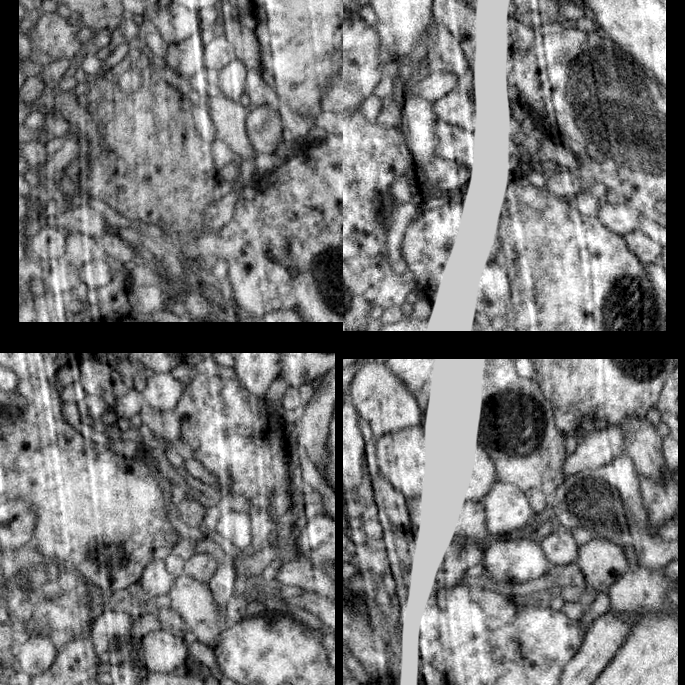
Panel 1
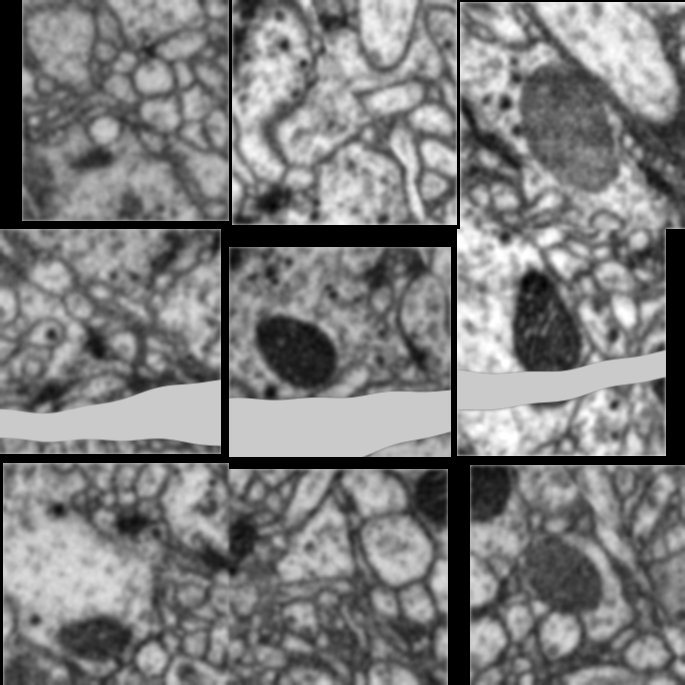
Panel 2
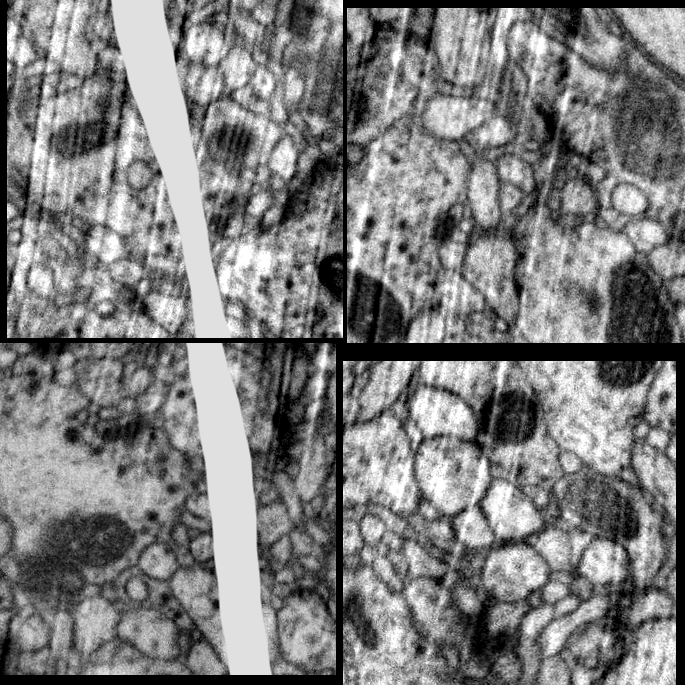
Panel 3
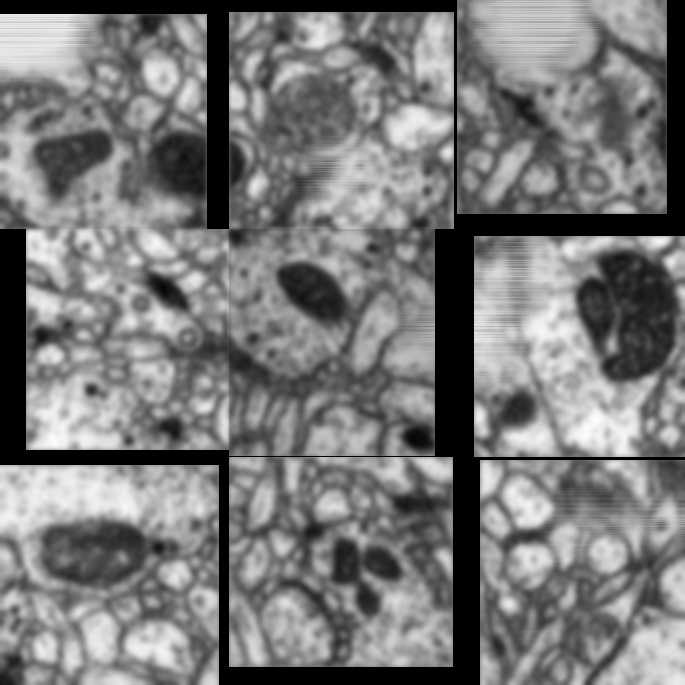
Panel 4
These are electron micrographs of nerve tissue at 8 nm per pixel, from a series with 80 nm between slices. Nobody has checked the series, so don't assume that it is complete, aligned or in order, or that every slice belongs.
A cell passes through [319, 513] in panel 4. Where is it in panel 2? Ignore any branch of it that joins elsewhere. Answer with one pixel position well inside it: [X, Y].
[302, 618]

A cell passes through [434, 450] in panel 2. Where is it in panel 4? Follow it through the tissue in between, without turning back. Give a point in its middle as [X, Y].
[486, 365]

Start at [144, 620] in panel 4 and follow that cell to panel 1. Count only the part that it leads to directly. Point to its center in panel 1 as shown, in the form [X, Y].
[163, 652]

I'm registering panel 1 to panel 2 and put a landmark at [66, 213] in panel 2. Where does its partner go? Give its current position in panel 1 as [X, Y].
[89, 166]

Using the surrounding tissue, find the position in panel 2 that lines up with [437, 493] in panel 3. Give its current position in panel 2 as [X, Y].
[384, 574]

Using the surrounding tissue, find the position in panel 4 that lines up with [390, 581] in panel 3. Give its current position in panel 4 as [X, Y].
[388, 547]

